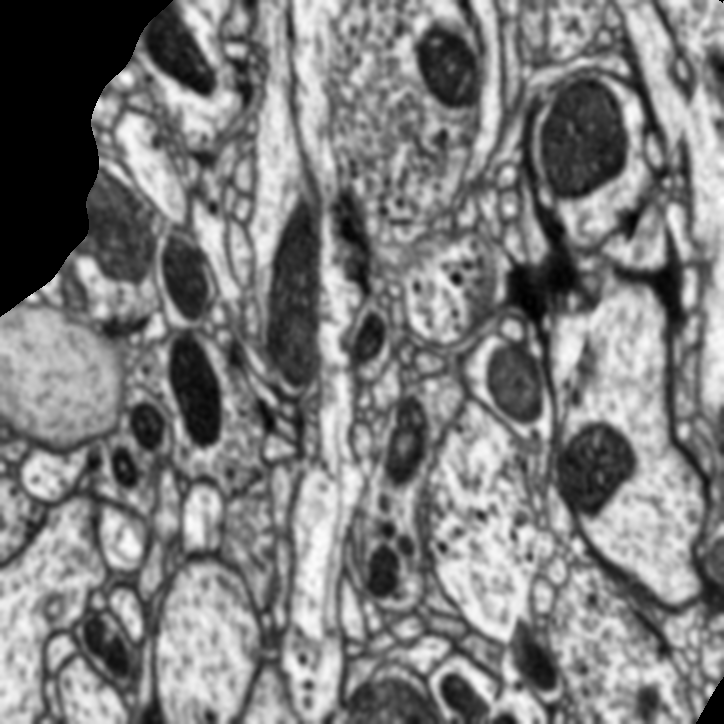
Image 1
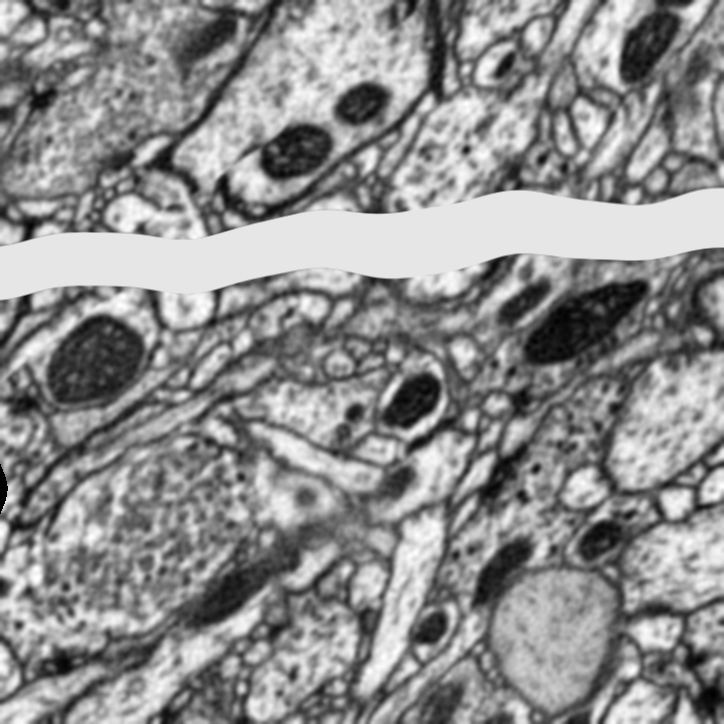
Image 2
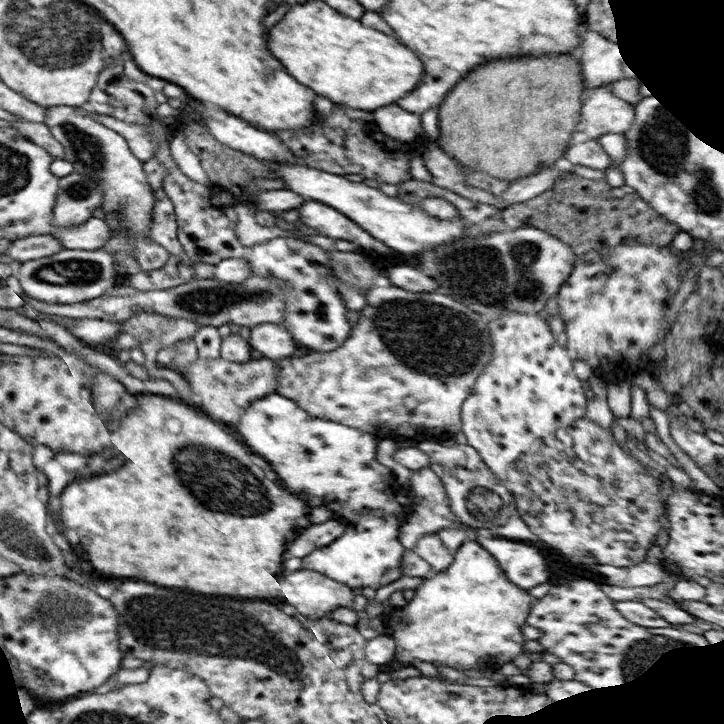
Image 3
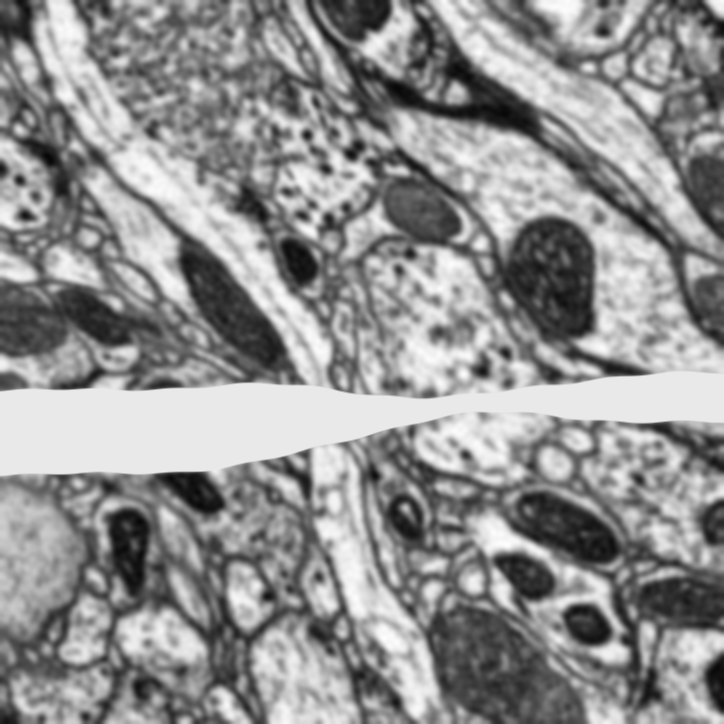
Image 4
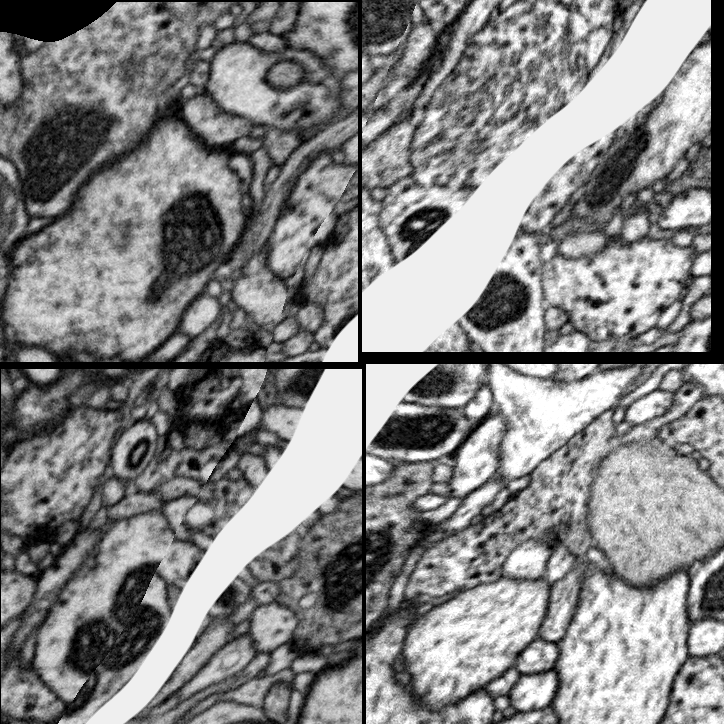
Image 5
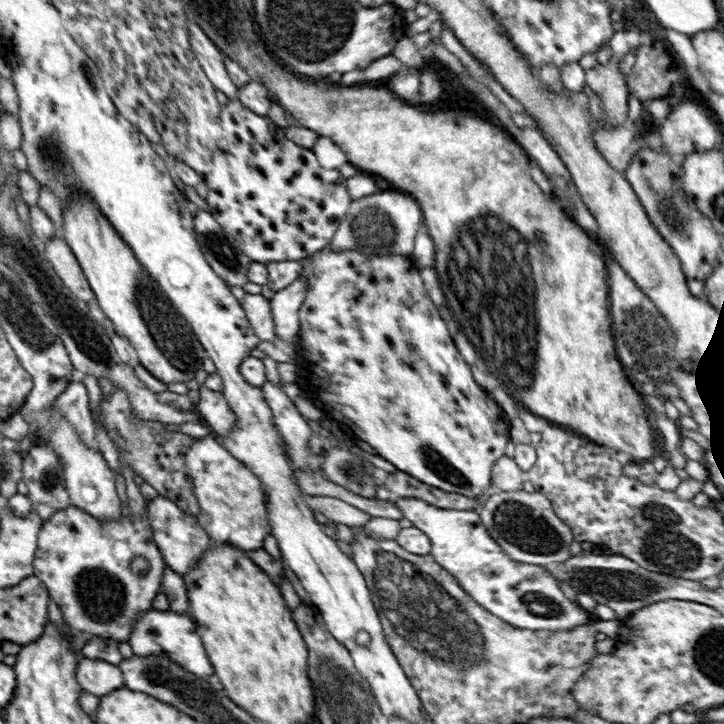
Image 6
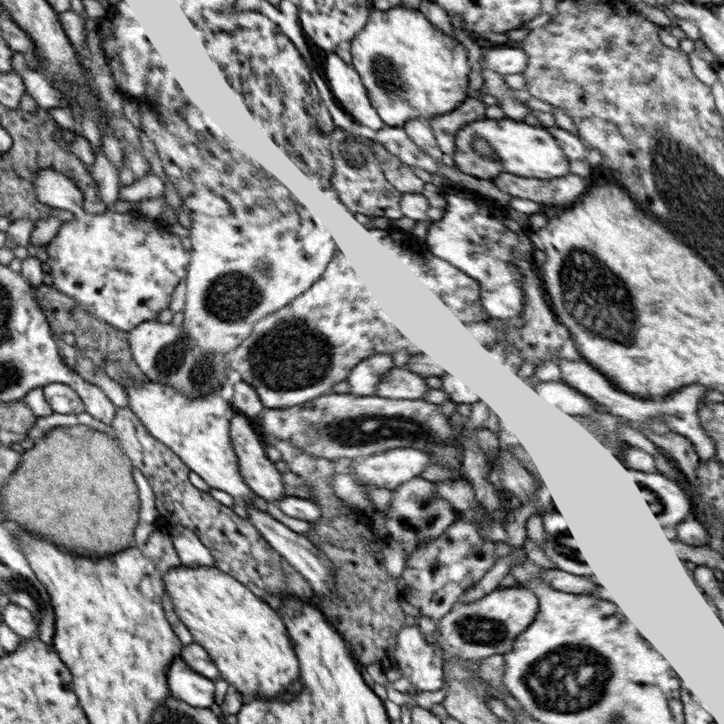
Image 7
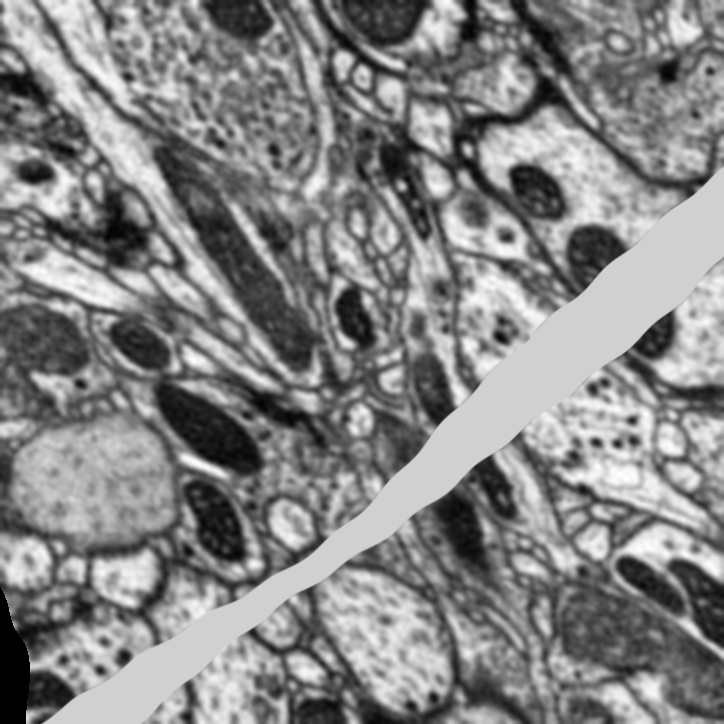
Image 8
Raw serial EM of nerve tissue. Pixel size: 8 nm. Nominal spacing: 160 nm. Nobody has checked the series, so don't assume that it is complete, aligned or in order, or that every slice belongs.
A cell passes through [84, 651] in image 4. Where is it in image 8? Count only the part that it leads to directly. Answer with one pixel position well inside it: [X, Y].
[127, 581]

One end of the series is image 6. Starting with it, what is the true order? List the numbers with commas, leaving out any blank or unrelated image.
6, 4, 1, 8, 2, 5, 7, 3

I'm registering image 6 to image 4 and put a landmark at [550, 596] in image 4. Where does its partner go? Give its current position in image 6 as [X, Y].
[505, 584]

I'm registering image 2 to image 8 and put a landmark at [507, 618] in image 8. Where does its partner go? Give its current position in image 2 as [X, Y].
[672, 273]

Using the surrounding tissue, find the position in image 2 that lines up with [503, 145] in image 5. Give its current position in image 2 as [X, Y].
[192, 535]

